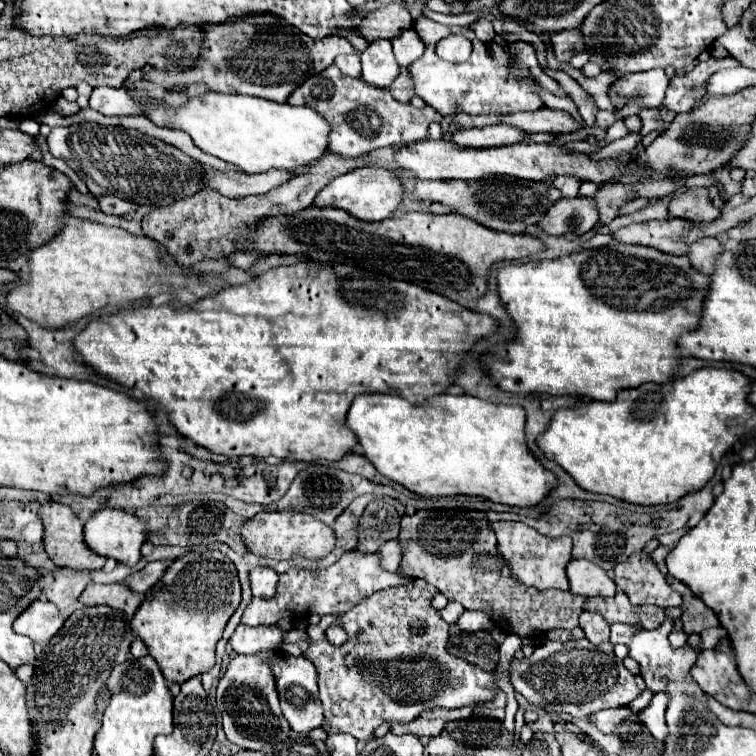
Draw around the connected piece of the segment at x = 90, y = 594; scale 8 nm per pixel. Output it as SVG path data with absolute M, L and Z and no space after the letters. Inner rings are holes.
M91 584L83 590L79 602L85 606L99 606L107 604L111 608L123 610L129 618L137 612L145 594L137 594L127 584Z

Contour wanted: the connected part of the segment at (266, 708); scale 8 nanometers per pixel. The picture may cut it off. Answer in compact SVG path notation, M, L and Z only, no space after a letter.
M275 650L235 656L217 686L217 708L223 716L223 730L227 740L241 750L261 750L265 744L283 742L291 730L279 708L275 678L269 668L271 656L275 656Z

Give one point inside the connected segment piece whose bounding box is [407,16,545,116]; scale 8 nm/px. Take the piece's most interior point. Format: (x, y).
(481, 84)

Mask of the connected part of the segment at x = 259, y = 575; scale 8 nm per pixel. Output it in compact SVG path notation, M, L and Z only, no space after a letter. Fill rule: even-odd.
M253 568L251 576L251 590L253 596L259 598L271 598L277 592L277 584L279 584L279 574L273 568Z

